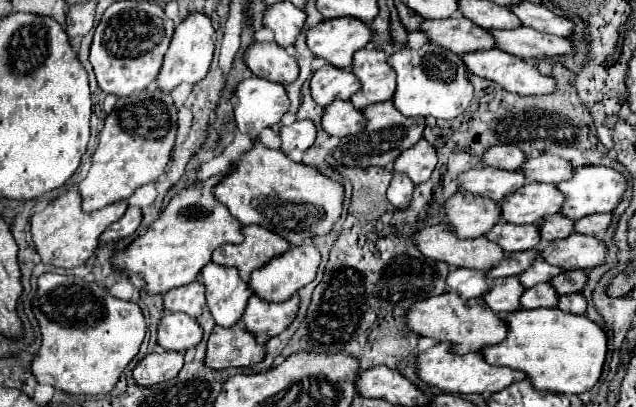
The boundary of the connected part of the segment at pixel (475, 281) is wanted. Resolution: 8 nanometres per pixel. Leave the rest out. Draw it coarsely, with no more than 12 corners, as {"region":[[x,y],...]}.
{"region":[[455,268],[447,288],[461,298],[479,298],[487,292],[481,270]]}

